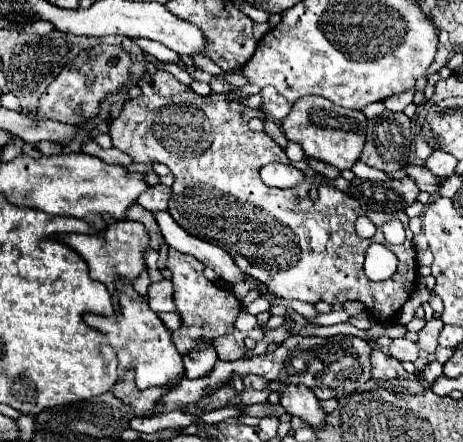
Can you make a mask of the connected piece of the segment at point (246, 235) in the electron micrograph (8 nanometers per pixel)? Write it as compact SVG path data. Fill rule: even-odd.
M159 70L153 78L149 74L143 76L139 88L143 90L143 94L139 98L129 100L121 108L121 112L111 118L109 134L113 138L113 146L121 152L127 152L133 158L133 162L161 162L169 166L169 170L175 176L175 182L171 186L173 196L169 200L169 212L185 232L205 242L223 246L235 258L235 262L239 262L241 270L247 270L247 274L259 278L259 282L263 282L279 298L301 300L309 304L317 304L321 300L329 304L359 300L369 310L375 310L375 318L379 322L393 320L393 316L401 310L401 306L411 298L417 282L417 258L413 248L413 234L407 228L409 218L405 212L387 216L387 214L365 210L363 206L359 206L359 202L355 202L355 198L343 194L341 190L337 190L327 182L321 182L317 186L319 200L311 202L307 192L311 190L317 172L305 160L291 162L295 168L305 172L307 178L303 184L289 190L269 188L261 182L259 170L269 162L283 162L283 158L287 156L285 150L275 140L271 140L265 132L249 130L247 126L249 120L266 118L263 111L251 110L243 106L237 96L229 98L227 94L215 94L215 92L209 96L199 96L165 70ZM359 216L369 216L375 222L377 234L371 240L363 240L357 236L355 220ZM391 218L397 218L405 224L407 240L401 246L387 244L383 236L383 224ZM373 242L387 246L399 258L397 272L385 282L373 282L363 274L365 250Z

